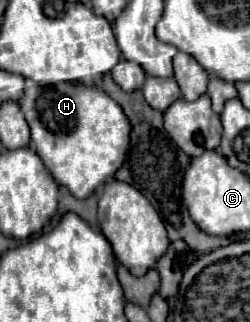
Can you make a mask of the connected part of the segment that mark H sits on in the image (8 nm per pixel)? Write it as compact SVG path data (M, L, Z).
M28 83L18 101L32 131L32 145L52 177L68 187L74 197L88 197L124 163L130 123L122 107L98 87L84 83L58 83L42 87Z

